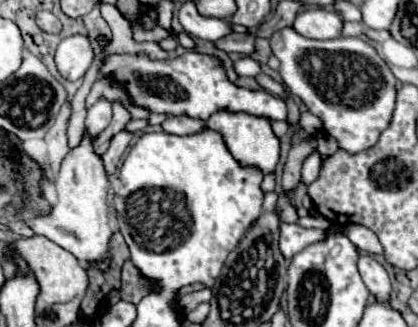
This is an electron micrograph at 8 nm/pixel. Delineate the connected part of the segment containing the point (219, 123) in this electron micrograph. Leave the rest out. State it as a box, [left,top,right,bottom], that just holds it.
[206,109,280,173]

